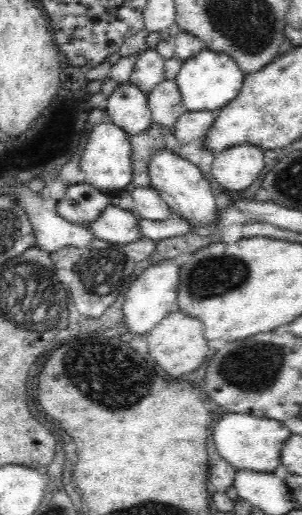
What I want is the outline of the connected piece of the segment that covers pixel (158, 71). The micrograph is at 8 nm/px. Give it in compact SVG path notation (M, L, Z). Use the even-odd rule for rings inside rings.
M147 49L139 53L129 74L129 84L148 93L158 82L165 79L163 62L164 58L156 50Z

